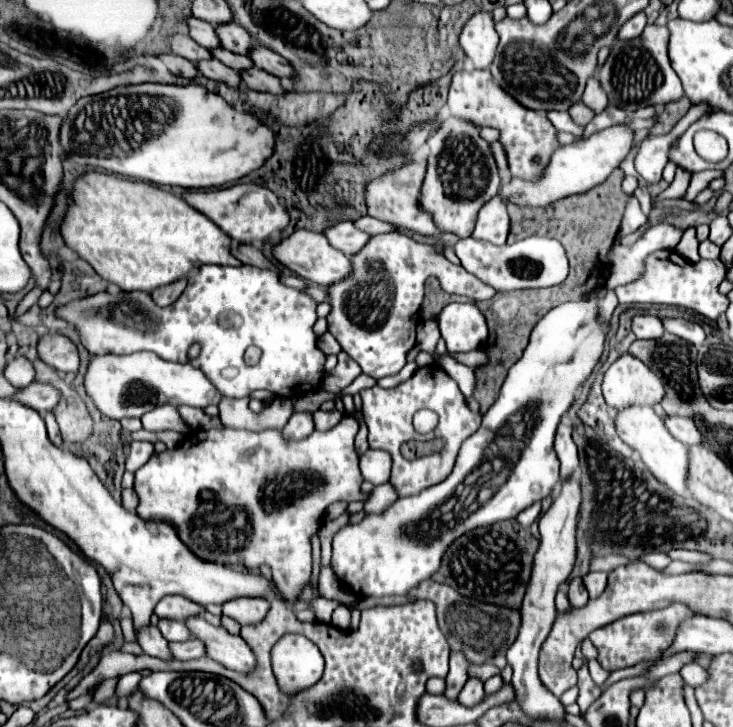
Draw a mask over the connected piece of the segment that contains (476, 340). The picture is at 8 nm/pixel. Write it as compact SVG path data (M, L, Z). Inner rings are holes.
M448 304L438 316L448 352L470 352L488 338L486 318L474 304Z

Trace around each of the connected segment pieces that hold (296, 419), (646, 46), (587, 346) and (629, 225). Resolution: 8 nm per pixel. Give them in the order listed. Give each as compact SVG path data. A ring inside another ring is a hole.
M308 412L292 414L292 418L288 420L288 424L282 428L282 432L284 432L286 440L302 440L302 438L310 436L314 432L312 414L308 414Z
M650 24L644 28L644 34L634 40L616 40L612 44L610 56L600 68L600 82L608 94L610 104L634 112L636 108L654 104L664 106L668 102L676 102L684 96L680 78L676 76L674 68L668 60L668 28Z
M600 288L598 292L586 296L582 302L560 304L552 308L536 324L530 336L530 344L524 350L522 358L508 370L498 400L484 414L478 432L474 432L470 438L464 440L454 470L444 482L416 496L398 498L398 500L396 500L396 488L392 488L392 484L376 486L372 490L370 500L364 504L364 512L368 516L364 516L364 520L358 524L346 524L344 528L338 530L338 534L332 540L330 566L338 576L338 580L348 584L354 590L354 594L376 596L376 598L390 594L406 596L410 588L414 588L416 584L428 580L434 572L438 572L440 560L448 544L452 544L452 540L456 540L458 536L462 536L472 528L516 518L524 508L550 496L550 492L560 480L558 476L560 462L554 452L556 426L562 414L572 406L574 392L590 376L604 348L608 324L600 324L596 320L598 314L596 302L598 298L604 296L604 292L606 288Z
M630 196L630 198L628 198L628 204L626 204L626 212L624 212L622 226L620 226L620 234L622 234L622 236L632 234L632 232L634 232L636 228L640 228L644 222L646 222L646 216L644 216L642 210L640 210L640 202L636 200L636 196Z

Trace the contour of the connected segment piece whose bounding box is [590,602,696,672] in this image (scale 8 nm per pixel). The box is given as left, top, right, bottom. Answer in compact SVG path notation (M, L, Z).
M672 602L668 608L630 614L630 616L624 616L616 622L608 624L608 626L602 626L602 628L598 628L590 634L592 644L598 648L598 658L596 660L600 662L600 666L604 670L614 672L618 668L636 666L640 662L660 658L672 646L672 640L676 638L676 628L680 628L680 624L684 620L688 620L688 616L694 616L694 614L696 612L692 612L686 604Z

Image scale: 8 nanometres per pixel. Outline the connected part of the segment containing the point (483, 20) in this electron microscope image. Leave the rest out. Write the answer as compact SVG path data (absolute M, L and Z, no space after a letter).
M476 12L464 26L460 34L460 44L466 56L474 62L474 68L488 68L492 64L498 34L494 30L494 20L490 12Z

